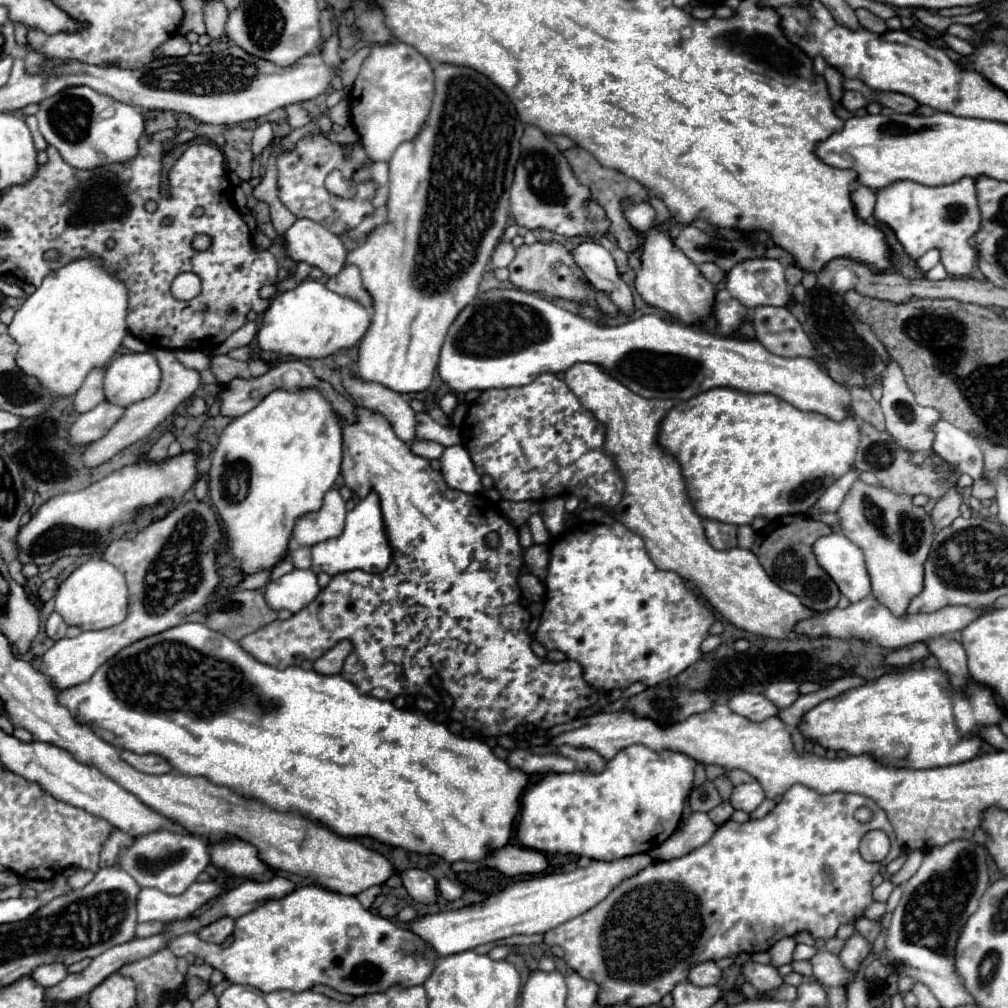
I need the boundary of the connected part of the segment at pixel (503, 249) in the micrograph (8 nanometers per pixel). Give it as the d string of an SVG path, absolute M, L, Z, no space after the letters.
M499 243L493 257L491 257L491 271L493 269L499 269L499 267L507 267L515 257L515 249L511 243Z

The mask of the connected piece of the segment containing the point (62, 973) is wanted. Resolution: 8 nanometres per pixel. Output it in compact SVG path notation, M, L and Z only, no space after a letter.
M41 965L39 969L33 971L33 979L43 985L43 987L51 987L57 985L59 981L63 981L63 977L67 977L69 971L65 965Z

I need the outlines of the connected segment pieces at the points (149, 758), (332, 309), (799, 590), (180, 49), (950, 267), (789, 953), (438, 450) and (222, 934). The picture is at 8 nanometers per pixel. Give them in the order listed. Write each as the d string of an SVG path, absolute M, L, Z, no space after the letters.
M123 749L121 757L123 757L123 761L127 761L129 765L133 765L135 769L139 769L143 773L157 773L157 775L161 775L161 773L169 773L171 771L171 765L159 755L151 755L151 753L137 755L137 753L131 753L131 751Z
M305 279L295 289L277 295L269 303L257 331L257 345L263 351L299 359L323 359L341 349L355 347L367 327L369 311L361 303L329 291L321 281Z
M785 515L785 517L771 521L767 527L763 527L757 535L755 545L751 547L751 551L759 557L761 565L765 567L767 575L779 587L795 593L803 605L815 611L827 611L827 609L837 607L837 601L841 597L835 581L831 581L831 577L827 577L823 569L819 569L819 563L815 561L815 553L811 553L811 545L827 533L831 533L831 527L825 525L823 521L805 517L805 515L797 515L797 517Z
M171 35L159 49L155 49L155 57L183 57L189 53L189 41L183 35Z
M965 177L953 185L941 187L897 181L877 191L875 219L887 223L895 231L897 239L913 259L919 259L925 251L937 247L941 251L941 263L951 277L965 277L971 273L975 265L975 249L967 249L967 239L971 239L981 225L975 179Z
M787 937L787 939L781 939L777 941L771 949L769 949L769 955L771 955L771 965L773 967L781 967L785 963L793 963L793 951L795 951L797 943L793 937Z
M413 441L411 443L411 451L415 455L421 455L421 457L431 461L431 459L439 459L441 457L443 447L439 443L435 443L435 441Z
M223 917L223 919L219 919L219 921L215 921L215 923L207 925L207 927L203 927L197 935L201 939L209 941L209 943L217 943L219 945L219 943L223 943L233 933L233 925L235 925L233 919Z

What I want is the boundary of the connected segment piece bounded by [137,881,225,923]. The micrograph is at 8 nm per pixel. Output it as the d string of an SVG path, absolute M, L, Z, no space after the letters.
M207 881L207 883L193 883L183 895L173 897L167 893L161 893L159 889L141 889L137 897L137 919L139 923L145 921L175 921L175 919L185 919L193 915L199 907L203 907L207 901L219 897L225 891L223 885L217 881Z

